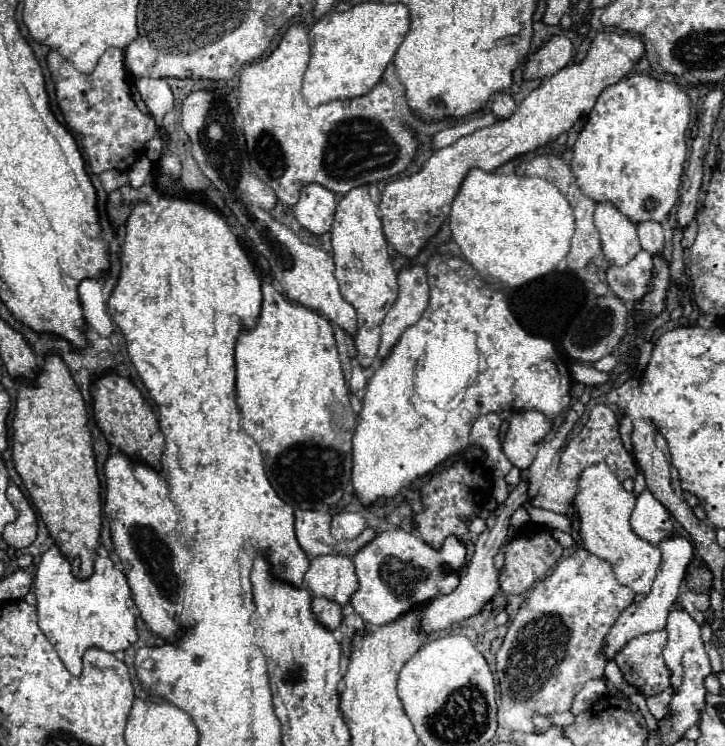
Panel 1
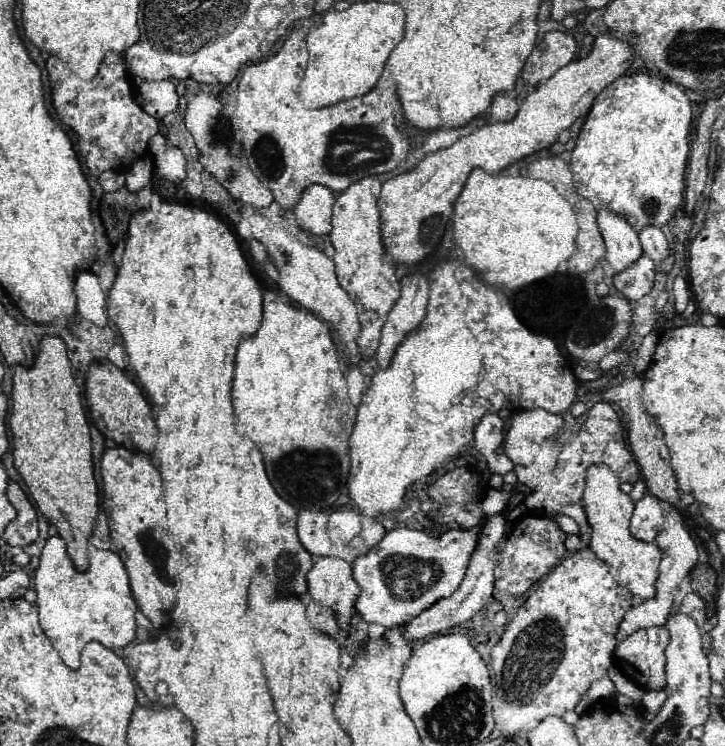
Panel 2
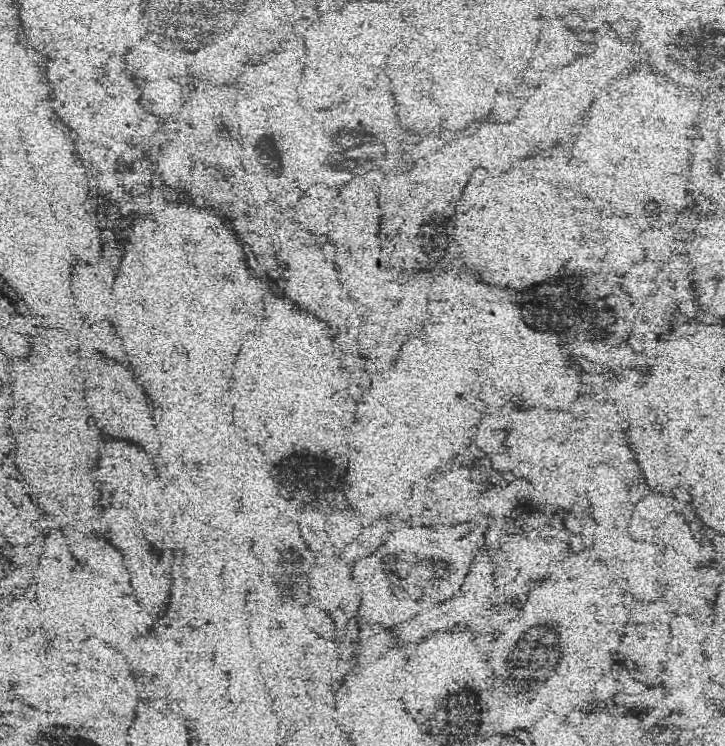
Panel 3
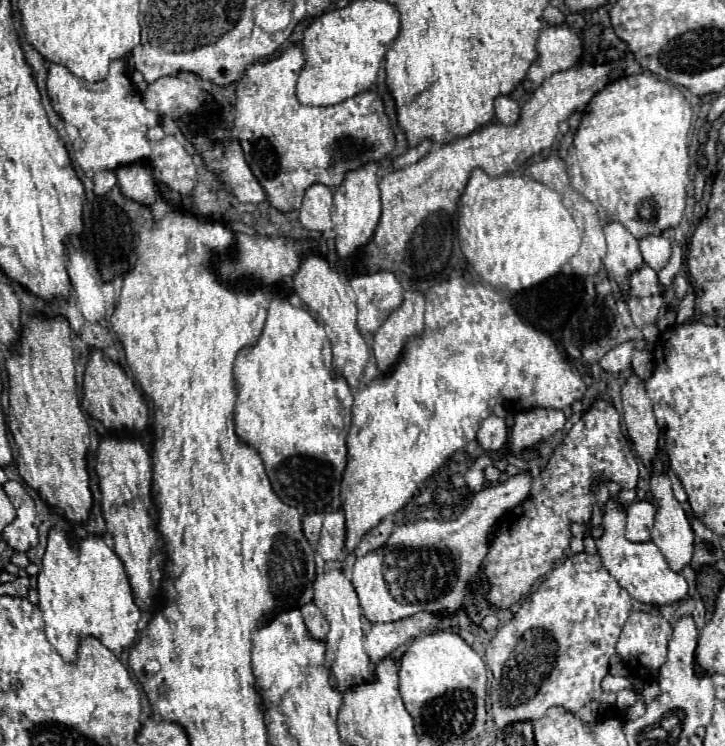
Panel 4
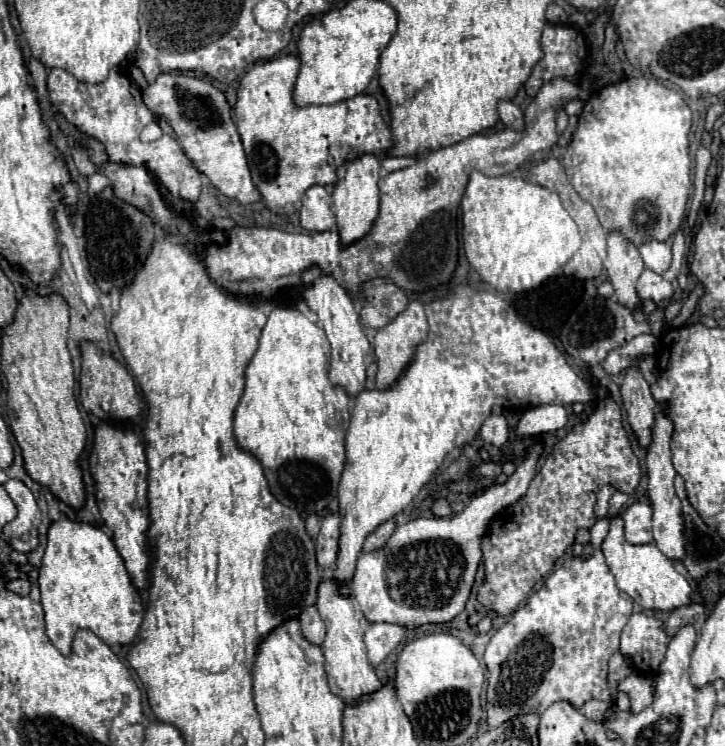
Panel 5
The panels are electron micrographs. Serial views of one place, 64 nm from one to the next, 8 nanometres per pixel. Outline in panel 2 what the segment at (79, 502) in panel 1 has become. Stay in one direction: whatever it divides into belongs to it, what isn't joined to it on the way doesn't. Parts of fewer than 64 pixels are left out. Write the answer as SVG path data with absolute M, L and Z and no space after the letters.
M44 338L36 366L14 368L10 428L14 434L14 466L30 497L44 520L56 526L56 534L66 542L74 568L86 572L90 536L100 514L100 488L96 482L88 416L70 366L66 346L58 338Z

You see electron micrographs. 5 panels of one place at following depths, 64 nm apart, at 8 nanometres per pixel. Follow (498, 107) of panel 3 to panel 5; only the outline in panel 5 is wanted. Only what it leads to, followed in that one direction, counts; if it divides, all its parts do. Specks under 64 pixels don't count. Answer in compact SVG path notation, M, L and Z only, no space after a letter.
M500 100L498 102L498 114L500 114L500 122L512 130L522 130L524 126L524 114L522 110L510 102L510 100Z

